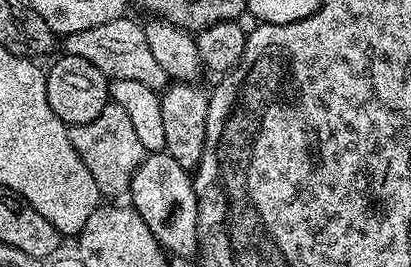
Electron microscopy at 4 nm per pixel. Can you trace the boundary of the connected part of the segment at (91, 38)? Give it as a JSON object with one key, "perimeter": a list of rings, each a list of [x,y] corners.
{"perimeter":[[[128,18],[106,21],[106,25],[94,25],[94,29],[82,29],[78,33],[63,36],[63,54],[90,61],[90,65],[94,65],[94,69],[108,76],[109,80],[138,81],[141,85],[150,85],[150,89],[158,93],[163,92],[170,83],[166,69],[162,69],[162,65],[158,65],[158,60],[154,58],[143,26]]]}

